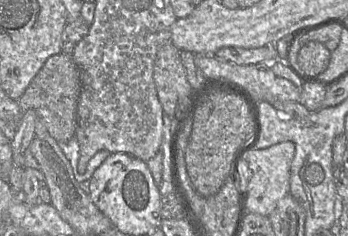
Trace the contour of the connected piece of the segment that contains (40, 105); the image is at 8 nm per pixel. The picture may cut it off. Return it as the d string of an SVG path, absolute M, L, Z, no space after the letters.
M59 53L50 56L30 82L25 93L18 99L22 111L33 109L51 137L66 142L75 136L77 105L81 92L79 70L72 55Z

